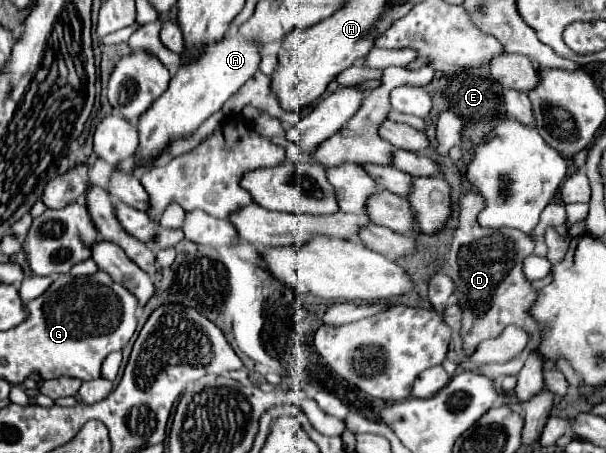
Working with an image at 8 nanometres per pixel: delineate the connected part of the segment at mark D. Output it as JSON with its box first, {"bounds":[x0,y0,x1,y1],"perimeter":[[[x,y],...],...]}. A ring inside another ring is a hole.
{"bounds":[448,193,540,375],"perimeter":[[[464,193],[458,201],[460,215],[454,231],[454,241],[450,245],[448,263],[452,269],[454,291],[458,295],[458,303],[462,307],[462,331],[460,331],[460,359],[466,359],[476,351],[480,341],[496,339],[508,325],[516,325],[530,335],[530,343],[524,347],[520,355],[510,359],[508,363],[484,365],[480,371],[484,375],[498,375],[498,367],[508,367],[508,375],[516,375],[526,357],[538,347],[540,333],[534,319],[528,315],[528,307],[534,303],[536,291],[530,289],[530,281],[522,273],[522,259],[532,253],[532,239],[516,229],[482,229],[476,223],[478,213],[482,211],[482,195]]]}

